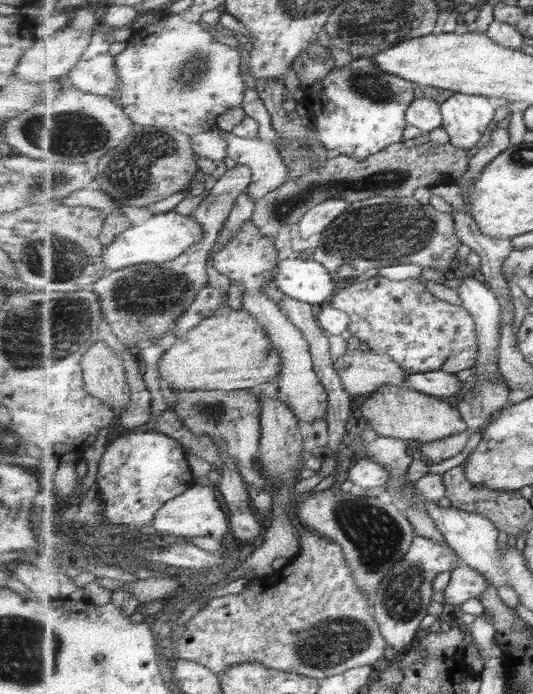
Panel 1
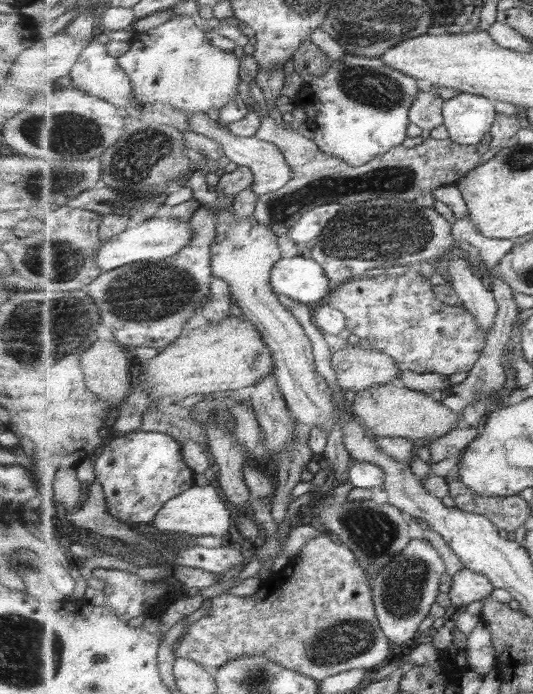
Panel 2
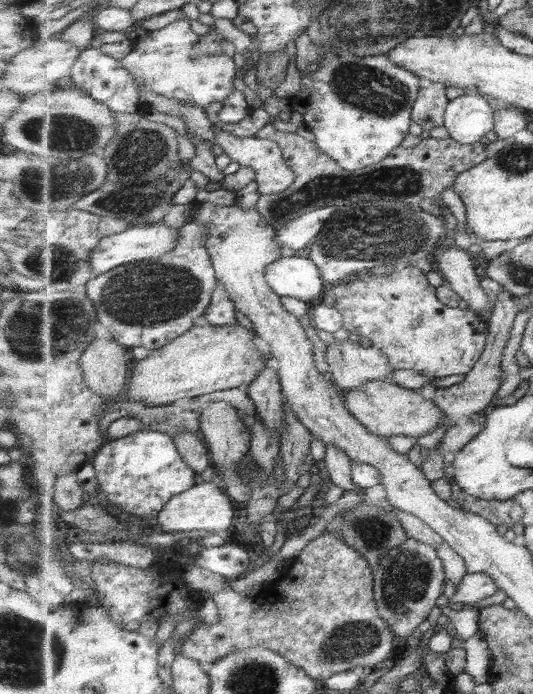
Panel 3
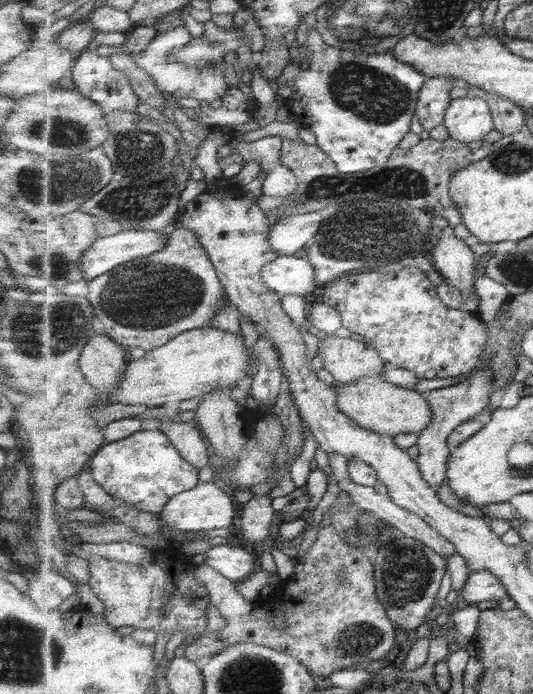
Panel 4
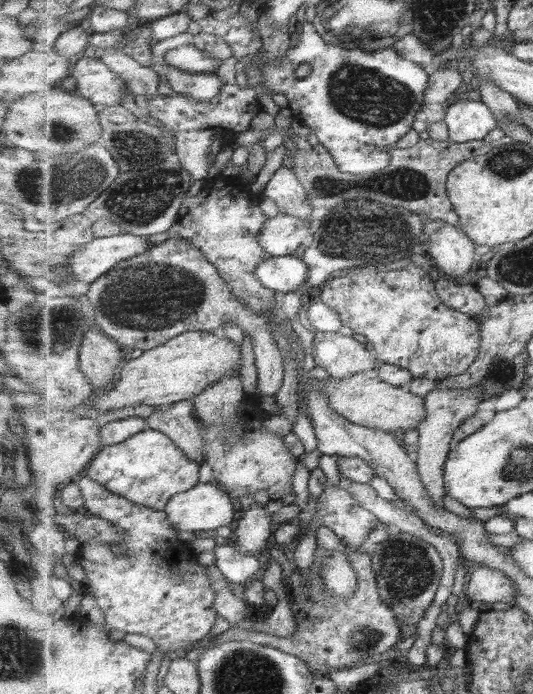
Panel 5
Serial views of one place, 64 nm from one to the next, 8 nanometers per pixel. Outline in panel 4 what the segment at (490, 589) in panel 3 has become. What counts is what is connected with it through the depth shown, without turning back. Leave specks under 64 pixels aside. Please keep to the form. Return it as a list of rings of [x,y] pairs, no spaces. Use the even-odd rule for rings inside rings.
[[[487,570],[473,571],[460,593],[467,603],[481,606],[487,606],[489,600],[503,600],[510,596],[505,583]]]

